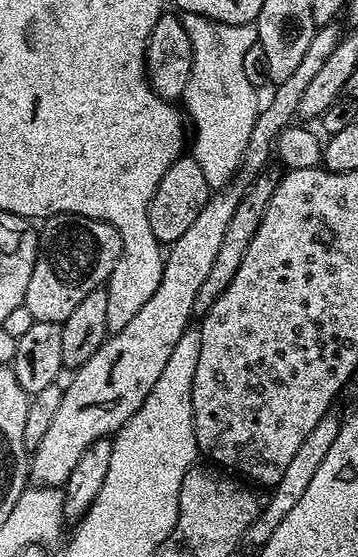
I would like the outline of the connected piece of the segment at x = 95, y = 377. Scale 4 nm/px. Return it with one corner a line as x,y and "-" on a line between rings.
335,23
318,26
313,43
309,43
293,75
274,86
275,94
271,102
268,105
266,102
260,108
253,123
253,131
249,135
249,143
245,143
245,155
235,178
228,185
214,190
181,239
170,242
163,258
161,283
157,283
157,291
153,291
149,303
145,303
145,307
141,307
141,311
137,311
137,315
133,315
133,319
126,327
121,327
121,331
110,334
103,346
93,354
93,359
74,370
72,377
75,378
66,382
57,416
53,418
49,432
41,438
41,447
33,450
29,457
29,477
36,486
63,487
73,467
76,467
77,461
89,450
90,445
118,433
123,424
139,410
141,403
145,403
149,391
153,391
153,383
161,379
161,371
165,371
165,363
169,363
169,355
173,355
177,339
181,339
183,332
192,324
197,291
201,291
201,283
205,283
217,259
217,250
225,239
233,211
237,211
237,203
241,203
251,182
256,181
259,174
268,168
267,160
272,160
275,140
298,114
305,87
309,87
317,71
321,71
329,55
333,55
333,51
341,44
337,26

